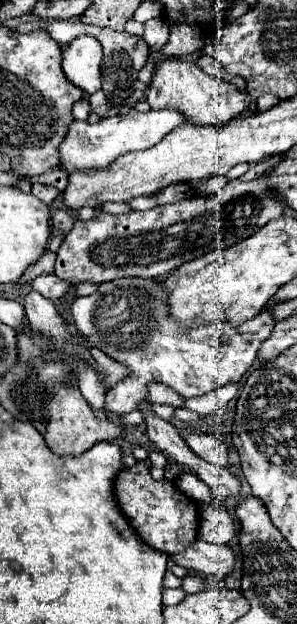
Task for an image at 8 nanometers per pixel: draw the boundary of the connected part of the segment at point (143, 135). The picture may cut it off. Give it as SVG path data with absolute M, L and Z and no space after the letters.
M131 108L125 116L109 116L101 118L97 124L89 122L79 122L73 120L69 126L69 132L61 144L61 166L67 172L73 170L93 170L93 168L105 168L109 166L115 158L129 150L145 150L157 144L165 134L169 134L173 128L187 124L189 120L185 114L171 110L171 108L161 108L161 110L149 110L149 112L137 112Z

